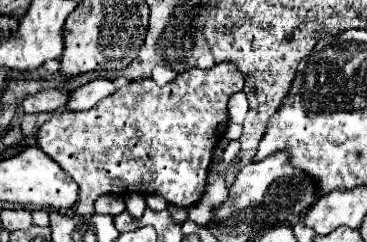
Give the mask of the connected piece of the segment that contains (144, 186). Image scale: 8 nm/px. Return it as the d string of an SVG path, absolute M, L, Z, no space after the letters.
M220 62L220 64L214 64L214 66L208 68L208 70L190 68L188 72L178 74L176 80L168 82L166 86L158 86L152 78L136 80L136 82L130 82L130 84L126 84L124 88L116 90L112 96L100 100L100 102L98 102L94 108L90 108L90 110L72 112L72 110L62 108L60 112L56 112L56 114L52 116L52 120L48 120L46 124L40 126L40 130L38 130L38 146L40 146L54 162L58 162L60 168L62 168L66 174L70 174L70 176L74 178L74 182L78 184L80 190L78 190L78 200L76 200L76 204L74 204L74 214L76 214L76 216L88 216L88 214L92 214L92 212L94 212L94 202L96 202L96 198L98 198L98 196L106 196L106 194L116 194L116 196L122 196L122 198L126 198L126 196L130 196L130 194L134 194L134 192L144 194L144 196L148 196L148 194L160 194L160 196L166 198L166 202L176 204L176 206L182 206L182 208L188 208L188 206L196 204L196 202L202 198L202 194L204 194L206 176L208 176L208 168L210 168L210 162L212 162L212 152L214 152L214 148L218 146L218 142L222 140L222 136L224 136L224 132L226 132L226 128L228 128L228 108L226 108L228 98L230 98L232 94L240 92L242 88L244 88L244 74L238 70L238 66L236 66L234 62Z

